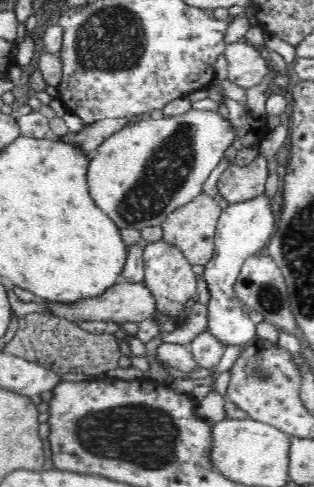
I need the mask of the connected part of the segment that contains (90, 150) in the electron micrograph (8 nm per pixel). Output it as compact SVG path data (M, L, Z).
M127 119L100 120L93 124L84 126L76 132L69 131L67 135L61 135L63 140L79 144L83 148L83 154L87 159L91 159L96 149L105 141L105 138L111 137L116 131L125 128Z

